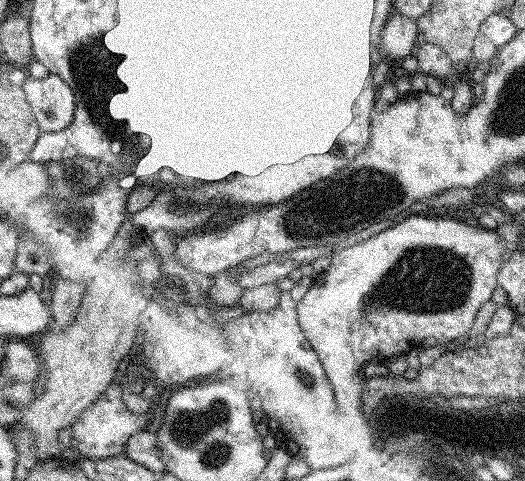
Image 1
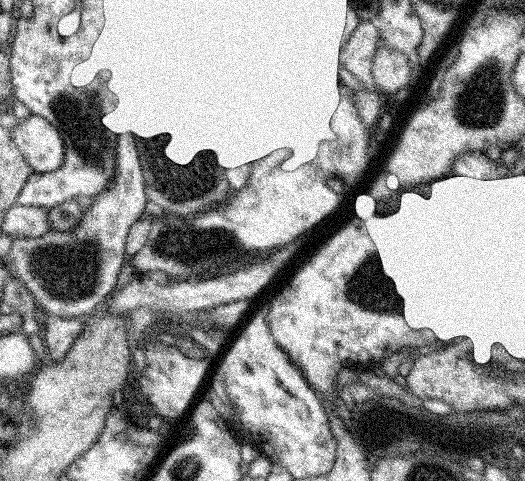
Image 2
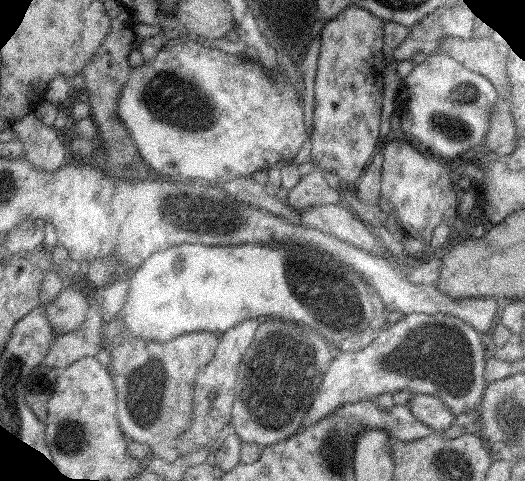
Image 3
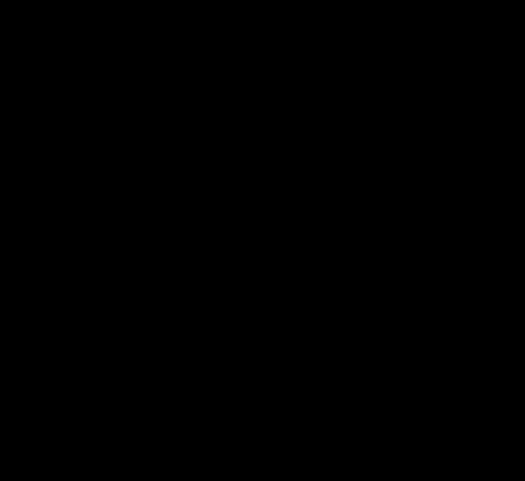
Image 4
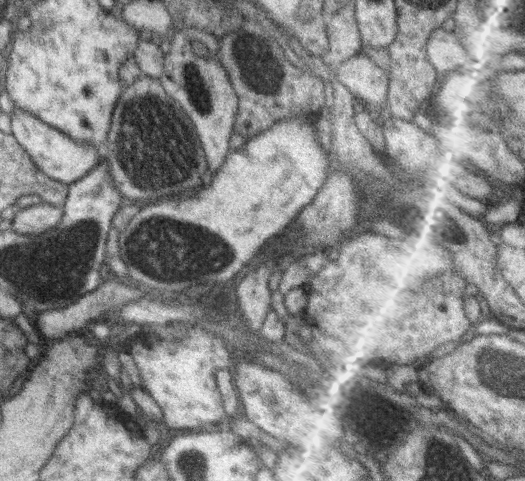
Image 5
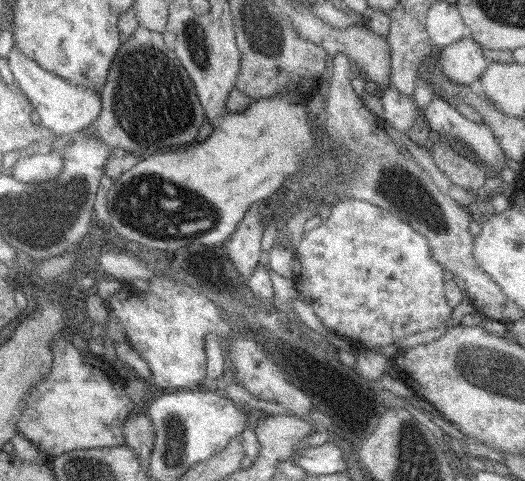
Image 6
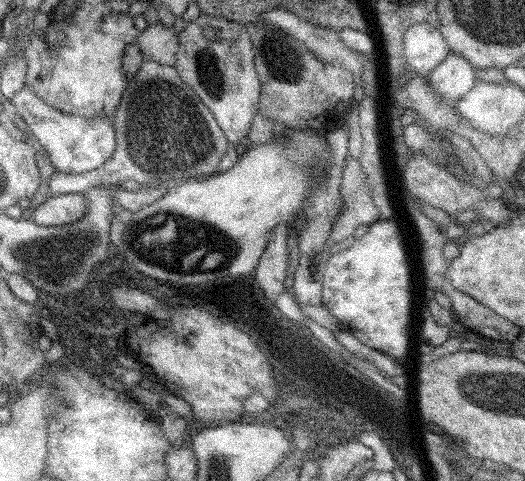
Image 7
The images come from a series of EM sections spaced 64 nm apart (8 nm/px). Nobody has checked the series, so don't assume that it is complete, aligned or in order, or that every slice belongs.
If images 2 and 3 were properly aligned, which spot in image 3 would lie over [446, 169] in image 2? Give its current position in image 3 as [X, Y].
[68, 159]

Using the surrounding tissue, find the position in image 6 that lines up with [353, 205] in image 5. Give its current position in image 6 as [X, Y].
[347, 172]

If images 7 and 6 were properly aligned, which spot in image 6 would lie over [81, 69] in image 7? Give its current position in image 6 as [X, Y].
[72, 29]

